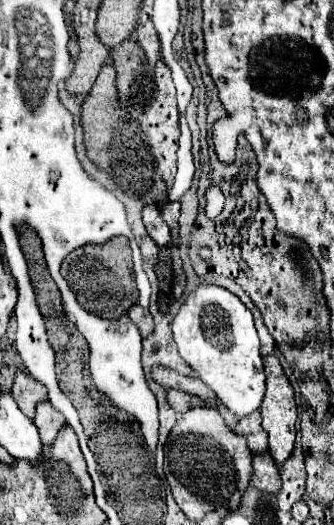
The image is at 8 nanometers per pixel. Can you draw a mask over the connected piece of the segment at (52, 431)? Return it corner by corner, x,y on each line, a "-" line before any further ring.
45,400
45,402
39,402
33,422
35,422
35,426
39,428
41,442
43,442
43,444
53,444
57,432
59,432
61,426
65,424
65,418
63,418
63,414
59,414
59,412
51,406
49,400

